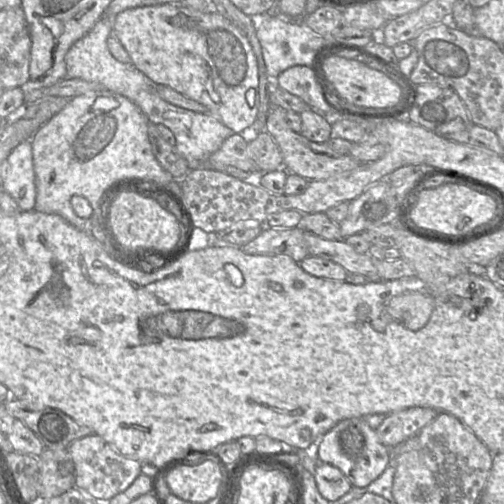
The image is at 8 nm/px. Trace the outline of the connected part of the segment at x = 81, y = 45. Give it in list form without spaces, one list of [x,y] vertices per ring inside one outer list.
[[[104,15],[84,37],[76,41],[65,56],[66,77],[78,78],[102,85],[106,90],[120,94],[138,106],[150,123],[163,124],[173,133],[176,150],[186,159],[189,168],[203,167],[208,157],[217,151],[224,140],[234,132],[211,114],[190,111],[163,100],[157,92],[157,84],[138,70],[132,63],[116,60],[107,47],[112,32],[112,21]]]

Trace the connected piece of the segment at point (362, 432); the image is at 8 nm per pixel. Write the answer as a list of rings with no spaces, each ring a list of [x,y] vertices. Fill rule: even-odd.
[[[348,418],[338,422],[319,440],[319,462],[329,463],[339,468],[354,487],[366,487],[377,479],[392,461],[392,450],[382,444],[376,430],[372,429],[365,418]]]

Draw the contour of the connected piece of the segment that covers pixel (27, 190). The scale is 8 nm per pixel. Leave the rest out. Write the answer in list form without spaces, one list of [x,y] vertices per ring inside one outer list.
[[[31,140],[18,144],[4,161],[3,189],[22,211],[35,210],[37,188]]]

